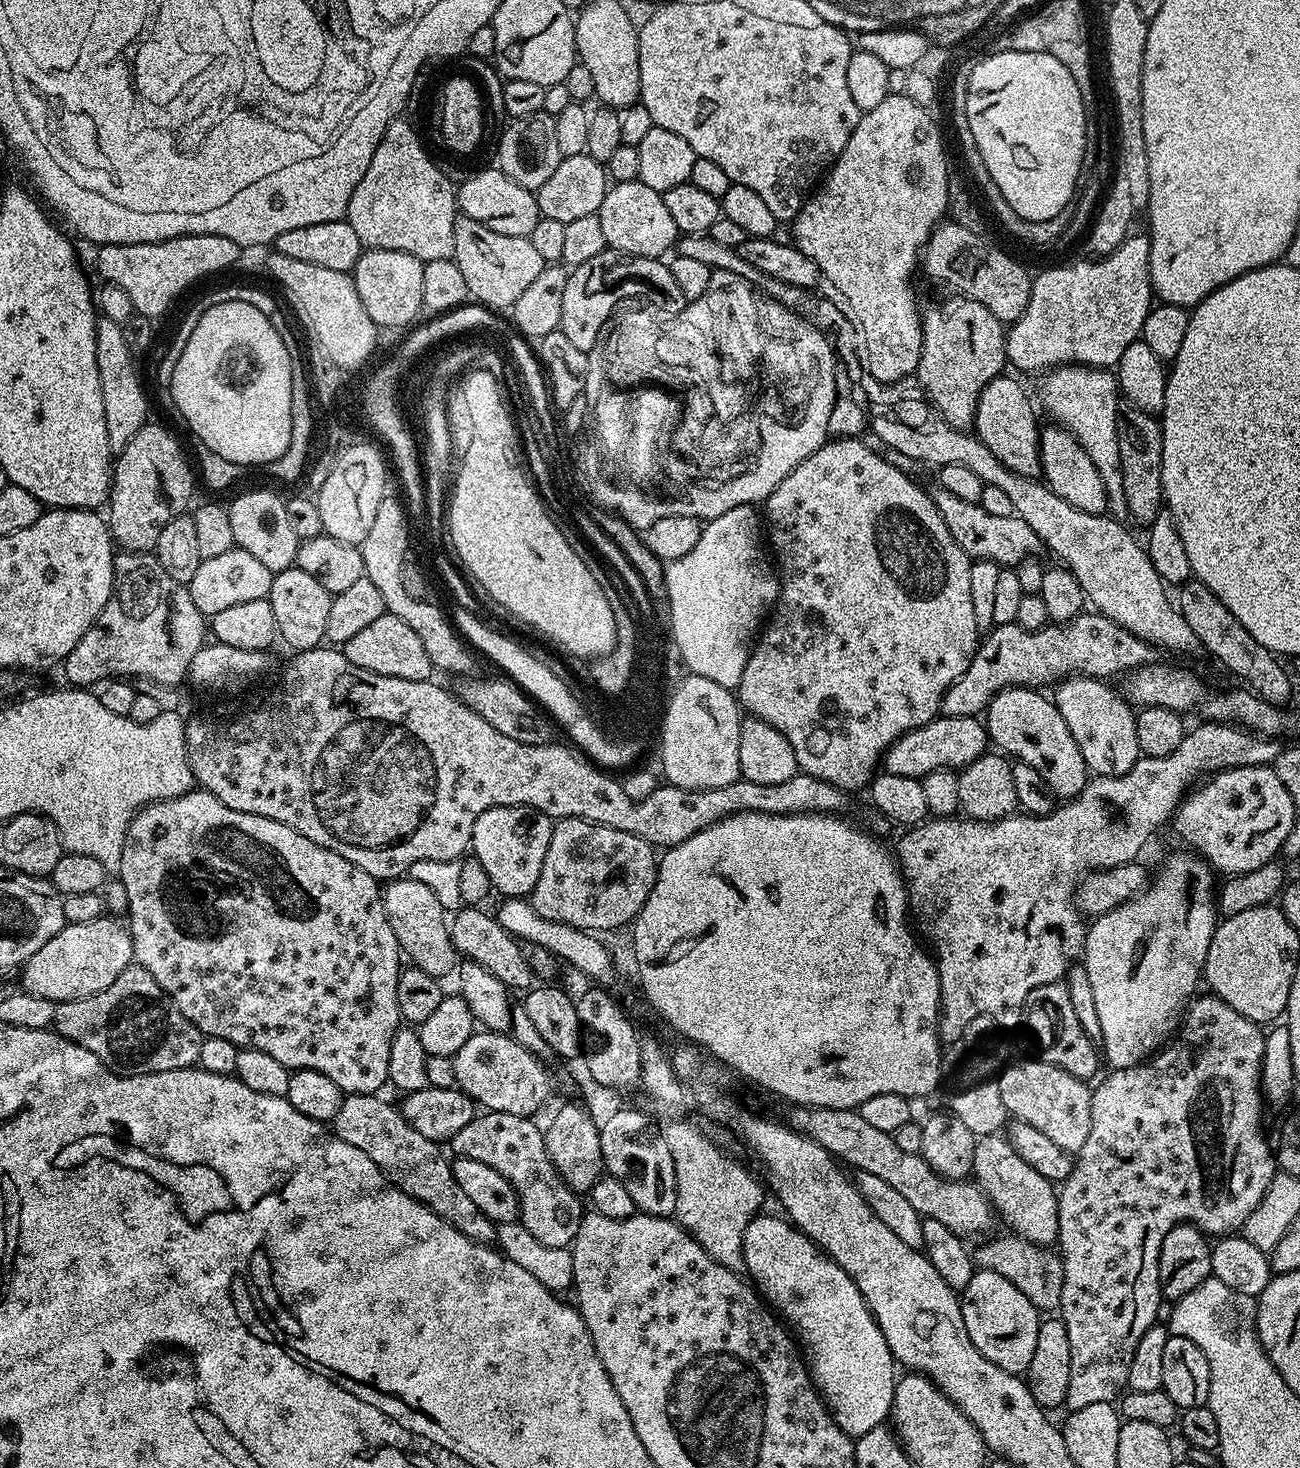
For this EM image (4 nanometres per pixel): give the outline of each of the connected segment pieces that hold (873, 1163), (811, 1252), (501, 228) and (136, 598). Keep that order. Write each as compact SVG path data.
M796 1106L791 1111L786 1120L795 1132L801 1132L806 1138L818 1142L818 1146L835 1156L841 1165L882 1178L892 1189L898 1190L922 1217L938 1218L938 1222L950 1226L950 1230L954 1230L954 1234L962 1238L969 1238L975 1232L993 1231L994 1209L979 1184L971 1179L947 1180L946 1177L939 1176L919 1152L906 1154L906 1150L902 1150L898 1142L894 1142L891 1132L883 1132L867 1124L859 1110Z
M757 1214L748 1223L742 1242L744 1266L751 1283L761 1297L787 1321L791 1331L798 1337L812 1383L815 1384L828 1411L832 1413L837 1426L853 1438L881 1427L892 1411L898 1368L875 1316L862 1298L858 1286L854 1286L850 1274L846 1274L846 1270L842 1270L838 1262L830 1259L823 1248L819 1248L805 1232L801 1232L787 1219L779 1215L764 1215Z
M499 167L484 168L476 172L456 190L456 203L463 215L474 218L474 222L482 222L482 226L490 226L490 230L498 230L498 234L507 236L531 237L534 226L540 221L540 211L535 191L518 186Z
M146 552L115 553L114 578L112 593L106 606L98 614L96 623L70 650L68 657L62 662L64 676L69 685L81 690L89 686L101 684L103 680L113 678L133 678L153 680L164 688L172 688L175 684L184 684L188 678L190 662L194 662L194 654L206 643L206 617L194 606L194 598L188 593L187 584L179 584L157 562L155 555Z

